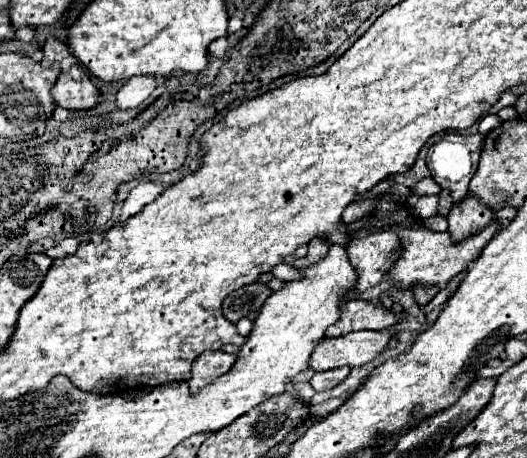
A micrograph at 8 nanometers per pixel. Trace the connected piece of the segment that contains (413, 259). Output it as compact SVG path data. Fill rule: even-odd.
M415 220L413 228L391 226L391 230L401 236L403 252L401 252L401 258L395 262L395 266L389 270L387 278L389 278L389 282L399 284L401 288L411 288L417 282L447 284L451 278L459 276L461 272L467 272L469 264L473 260L477 260L477 256L485 248L485 244L499 232L499 224L491 222L489 226L485 226L483 230L475 232L473 236L469 236L467 240L461 240L461 242L453 242L449 232L431 232L431 230L423 228L423 224L419 220Z

